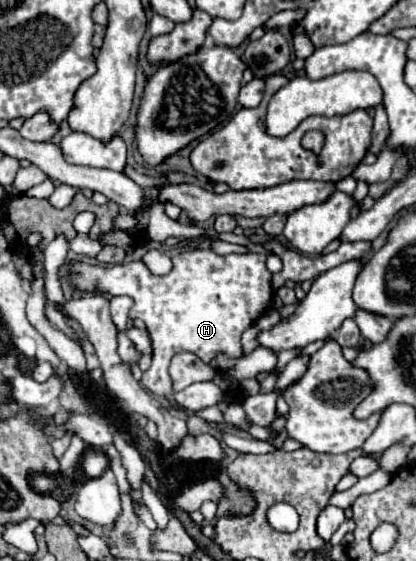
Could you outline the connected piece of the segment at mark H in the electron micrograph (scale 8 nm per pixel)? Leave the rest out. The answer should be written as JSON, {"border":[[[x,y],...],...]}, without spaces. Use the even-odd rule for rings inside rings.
{"border":[[[192,249],[182,251],[172,257],[172,271],[164,277],[154,277],[142,261],[122,263],[116,267],[96,267],[86,263],[72,263],[72,279],[78,291],[90,293],[108,293],[108,295],[128,295],[134,299],[130,317],[138,317],[146,323],[148,335],[152,339],[152,367],[142,375],[142,385],[162,397],[172,397],[170,387],[172,381],[168,377],[170,359],[178,353],[194,353],[204,363],[212,363],[218,353],[228,357],[242,357],[242,333],[256,323],[264,313],[272,309],[272,273],[266,269],[266,255],[264,253],[246,253],[246,255],[218,255],[212,249]]]}

